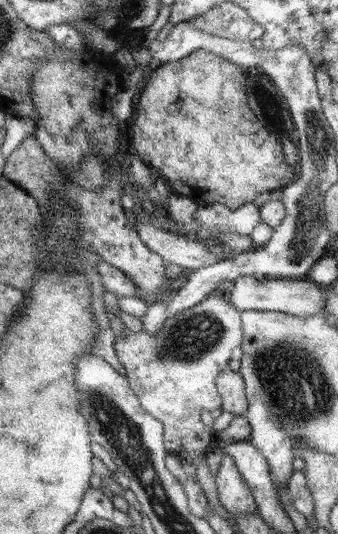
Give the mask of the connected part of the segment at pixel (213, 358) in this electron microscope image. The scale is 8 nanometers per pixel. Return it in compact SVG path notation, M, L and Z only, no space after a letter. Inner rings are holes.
M211 295L206 297L206 299L201 300L200 303L184 309L170 317L166 318L164 321L164 326L156 332L156 334L150 334L146 329L142 329L139 332L134 332L128 329L126 337L115 336L116 340L114 343L114 349L118 356L119 362L126 368L125 378L127 379L127 384L130 389L135 393L135 396L139 399L140 405L143 410L150 414L153 418L156 418L163 426L163 439L164 446L169 451L170 454L179 455L181 459L186 458L195 461L196 458L204 456L207 451L213 450L215 444L213 444L218 438L218 433L215 432L210 426L206 426L201 420L201 414L204 411L214 411L221 407L221 399L216 387L216 378L221 374L222 371L227 370L229 367L229 361L238 355L238 351L241 347L241 343L244 338L244 329L242 326L242 321L240 318L240 313L237 308L234 308L232 304L229 303L228 299L224 296Z

